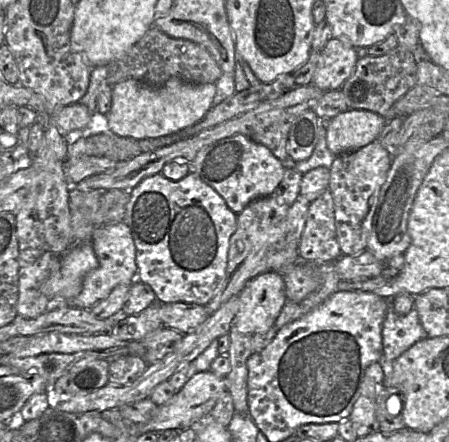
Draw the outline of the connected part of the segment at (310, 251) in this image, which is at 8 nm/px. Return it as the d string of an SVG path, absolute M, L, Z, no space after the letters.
M327 189L310 203L299 243L299 257L311 263L333 263L341 256L333 196Z

